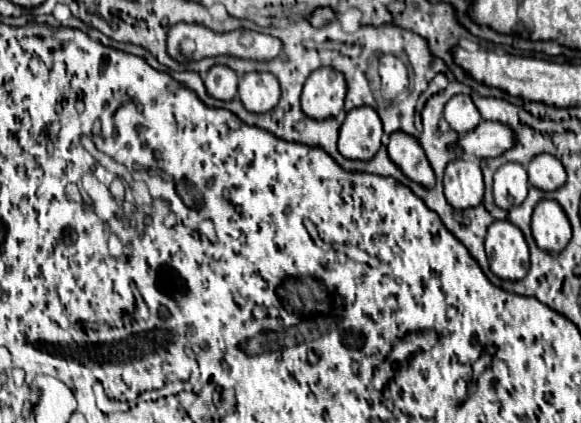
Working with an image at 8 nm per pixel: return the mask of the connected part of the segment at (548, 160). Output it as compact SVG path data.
M537 155L529 165L529 183L541 191L555 191L565 183L565 169L553 155Z

